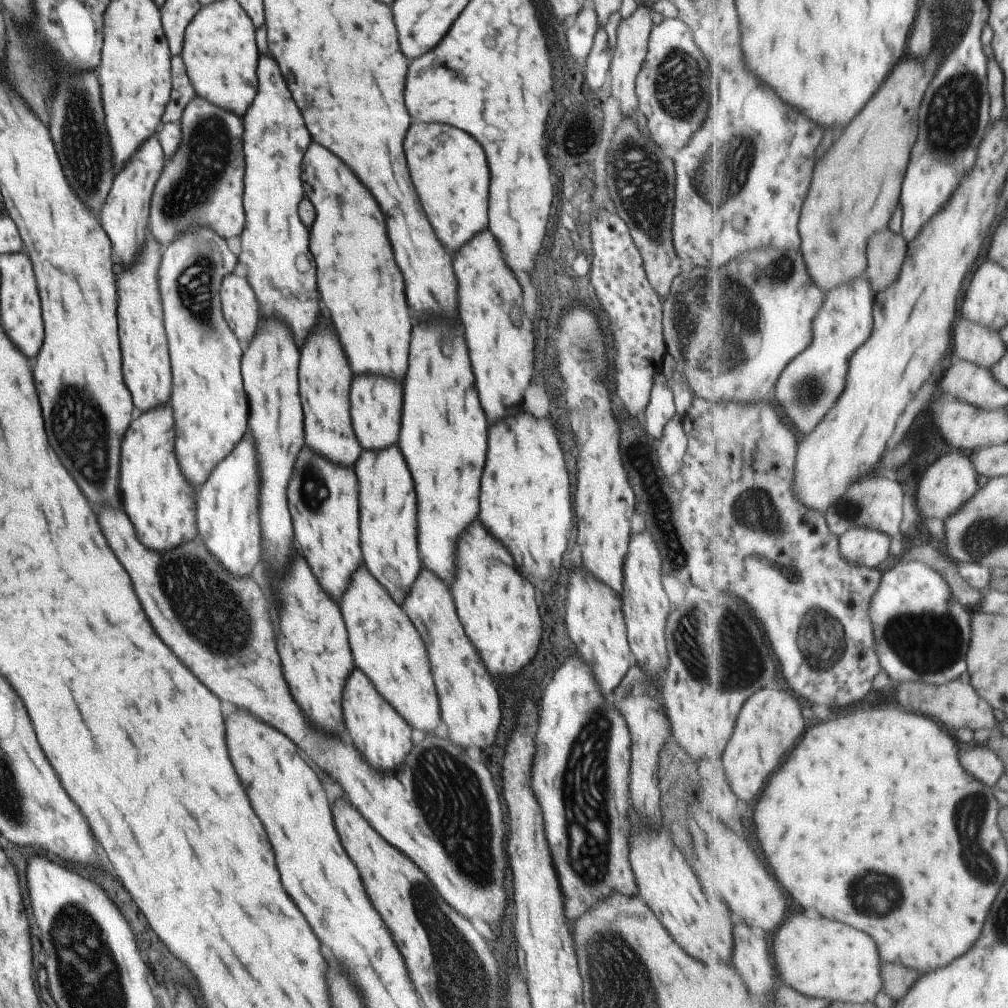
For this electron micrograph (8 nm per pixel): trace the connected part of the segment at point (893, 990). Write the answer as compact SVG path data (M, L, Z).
M882 962L881 978L883 978L883 992L896 1000L901 1000L909 994L921 974L902 963Z

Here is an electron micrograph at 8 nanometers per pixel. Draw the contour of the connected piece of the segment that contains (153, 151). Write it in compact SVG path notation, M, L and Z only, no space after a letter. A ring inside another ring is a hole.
M154 133L118 169L113 177L107 200L101 206L101 212L99 212L101 228L107 234L107 238L111 240L111 248L115 250L117 258L119 258L119 266L123 270L127 270L129 266L135 264L139 248L145 239L151 193L163 165L164 156L157 140L157 134Z

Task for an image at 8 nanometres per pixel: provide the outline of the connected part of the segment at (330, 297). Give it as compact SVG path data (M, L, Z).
M313 142L303 154L301 184L315 208L315 220L309 228L309 252L315 262L317 292L339 336L351 374L403 380L411 318L405 306L403 280L393 264L377 204L337 156Z

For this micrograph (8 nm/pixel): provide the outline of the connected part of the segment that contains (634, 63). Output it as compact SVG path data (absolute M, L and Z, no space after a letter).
M638 4L631 16L620 20L616 28L615 47L610 57L609 77L611 78L609 95L613 96L619 104L619 110L623 116L634 116L633 110L637 108L635 98L635 78L643 59L645 58L647 41L653 23L650 17L651 8L649 4Z

